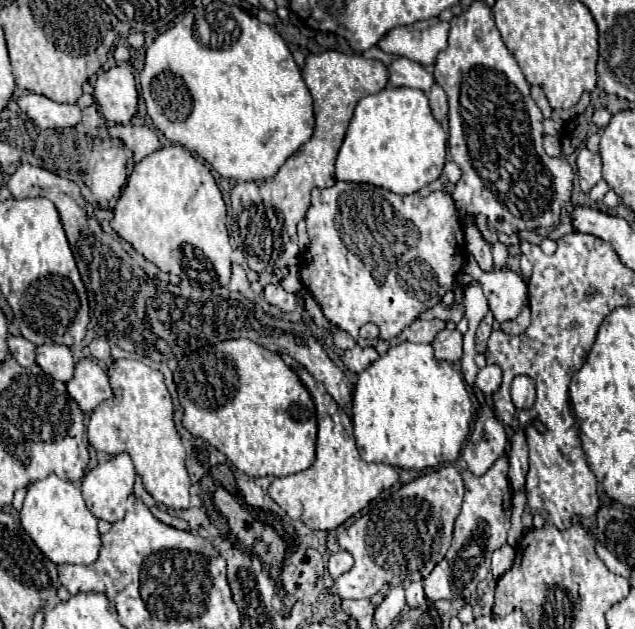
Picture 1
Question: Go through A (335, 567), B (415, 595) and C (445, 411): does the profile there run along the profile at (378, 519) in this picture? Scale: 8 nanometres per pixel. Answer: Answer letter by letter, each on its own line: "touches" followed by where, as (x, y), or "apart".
A: touches (351, 567)
B: touches (413, 580)
C: touches (439, 466)

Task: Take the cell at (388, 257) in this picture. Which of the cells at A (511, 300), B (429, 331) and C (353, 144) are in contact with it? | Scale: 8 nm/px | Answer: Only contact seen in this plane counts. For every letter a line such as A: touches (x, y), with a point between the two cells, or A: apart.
A: touches (464, 262)
B: touches (403, 329)
C: touches (377, 186)

